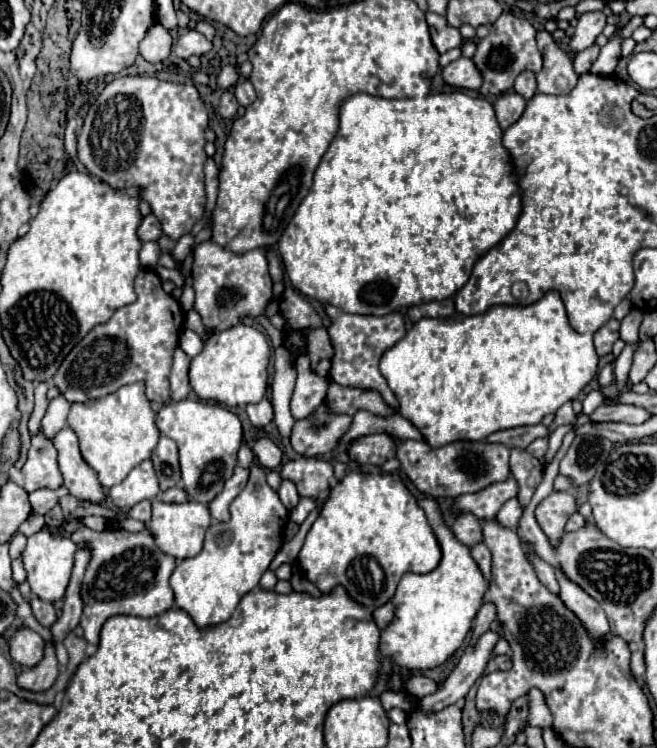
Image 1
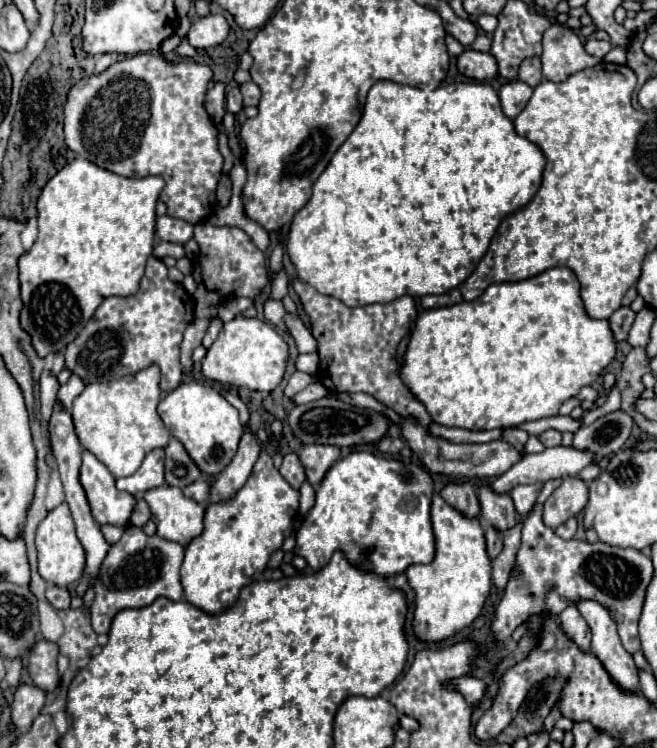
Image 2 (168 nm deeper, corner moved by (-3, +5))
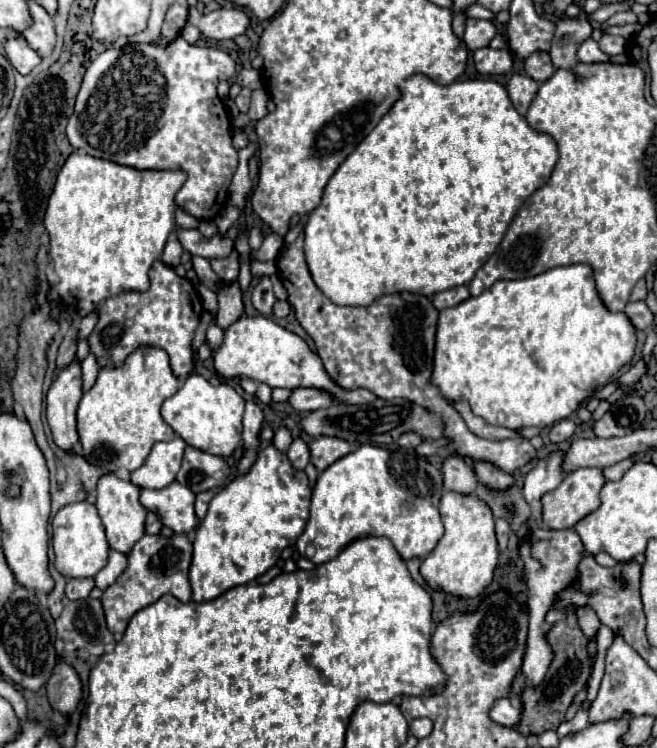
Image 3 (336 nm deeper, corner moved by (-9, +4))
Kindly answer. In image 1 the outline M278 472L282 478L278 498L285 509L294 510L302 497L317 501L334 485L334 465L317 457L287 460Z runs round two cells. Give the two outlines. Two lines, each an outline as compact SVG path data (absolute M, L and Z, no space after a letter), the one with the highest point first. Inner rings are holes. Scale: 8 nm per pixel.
M301 457L287 460L278 472L282 480L295 483L300 496L317 501L330 493L334 485L334 465L317 457Z
M289 479L281 481L278 498L288 511L294 510L295 506L297 506L301 499L295 487L295 483L289 481Z

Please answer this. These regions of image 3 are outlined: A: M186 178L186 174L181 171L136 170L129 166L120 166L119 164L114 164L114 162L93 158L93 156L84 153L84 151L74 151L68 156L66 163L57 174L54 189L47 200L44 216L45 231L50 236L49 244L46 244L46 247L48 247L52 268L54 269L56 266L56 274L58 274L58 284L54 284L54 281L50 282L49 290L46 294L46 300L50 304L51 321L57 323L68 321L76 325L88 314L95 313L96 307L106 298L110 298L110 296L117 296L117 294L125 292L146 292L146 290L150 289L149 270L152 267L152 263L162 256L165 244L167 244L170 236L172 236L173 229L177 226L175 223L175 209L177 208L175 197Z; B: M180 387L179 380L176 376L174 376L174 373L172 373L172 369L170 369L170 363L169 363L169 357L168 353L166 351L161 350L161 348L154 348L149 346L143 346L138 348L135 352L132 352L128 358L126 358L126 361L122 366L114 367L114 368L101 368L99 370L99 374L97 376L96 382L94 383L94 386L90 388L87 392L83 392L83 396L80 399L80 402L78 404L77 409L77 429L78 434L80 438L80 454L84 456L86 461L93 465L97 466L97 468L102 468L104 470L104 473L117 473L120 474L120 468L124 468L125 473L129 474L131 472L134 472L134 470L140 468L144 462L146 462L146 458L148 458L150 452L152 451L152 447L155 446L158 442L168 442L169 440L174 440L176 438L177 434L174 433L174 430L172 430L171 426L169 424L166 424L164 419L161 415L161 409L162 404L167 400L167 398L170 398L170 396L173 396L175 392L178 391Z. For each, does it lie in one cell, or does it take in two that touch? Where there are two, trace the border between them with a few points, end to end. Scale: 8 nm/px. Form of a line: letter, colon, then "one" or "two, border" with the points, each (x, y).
A: one
B: one

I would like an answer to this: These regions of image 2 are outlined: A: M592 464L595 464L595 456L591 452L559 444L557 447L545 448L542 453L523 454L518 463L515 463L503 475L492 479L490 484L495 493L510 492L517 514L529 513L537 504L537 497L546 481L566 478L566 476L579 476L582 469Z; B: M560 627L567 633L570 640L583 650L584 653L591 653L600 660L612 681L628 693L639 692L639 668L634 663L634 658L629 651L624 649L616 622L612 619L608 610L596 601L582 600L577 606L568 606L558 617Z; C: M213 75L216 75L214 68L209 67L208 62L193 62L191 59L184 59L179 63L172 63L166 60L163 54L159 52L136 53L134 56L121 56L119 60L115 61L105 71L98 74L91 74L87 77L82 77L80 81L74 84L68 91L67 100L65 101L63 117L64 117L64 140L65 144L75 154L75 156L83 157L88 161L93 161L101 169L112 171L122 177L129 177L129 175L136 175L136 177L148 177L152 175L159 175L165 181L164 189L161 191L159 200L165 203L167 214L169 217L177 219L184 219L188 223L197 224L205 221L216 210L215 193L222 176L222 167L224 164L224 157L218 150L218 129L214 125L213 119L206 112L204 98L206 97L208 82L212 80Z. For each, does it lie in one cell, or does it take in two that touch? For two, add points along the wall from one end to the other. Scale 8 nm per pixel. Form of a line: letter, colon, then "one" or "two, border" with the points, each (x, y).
A: two, border (542, 484), (540, 482), (520, 483), (511, 492)
B: two, border (577, 606), (579, 614), (591, 631), (591, 652)
C: one

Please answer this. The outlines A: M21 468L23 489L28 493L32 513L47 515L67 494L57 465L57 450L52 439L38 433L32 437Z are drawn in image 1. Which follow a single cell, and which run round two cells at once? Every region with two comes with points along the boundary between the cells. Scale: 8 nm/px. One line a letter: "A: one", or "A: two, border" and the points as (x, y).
A: two, border (63, 486), (61, 485), (54, 489), (39, 488), (28, 493)

